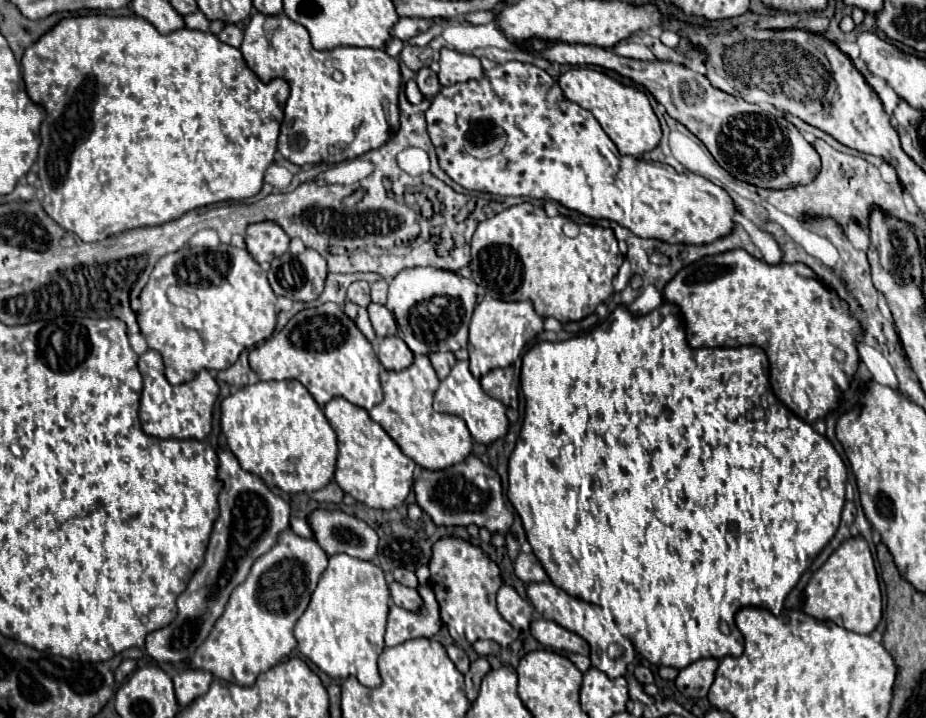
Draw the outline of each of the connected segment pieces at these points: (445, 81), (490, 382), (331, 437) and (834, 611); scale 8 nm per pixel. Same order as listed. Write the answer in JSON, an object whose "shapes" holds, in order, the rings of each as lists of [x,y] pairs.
{"shapes":[[[[442,49],[438,63],[440,63],[438,79],[440,79],[440,85],[444,87],[482,77],[480,61],[474,55],[466,55],[454,49]]],[[[511,367],[490,371],[488,375],[480,377],[480,383],[490,397],[502,401],[505,406],[512,406],[514,400],[517,400],[519,380]]],[[[258,381],[238,389],[220,405],[220,427],[240,465],[286,493],[318,491],[334,477],[336,433],[300,381]]],[[[864,537],[846,539],[830,555],[830,559],[810,577],[804,593],[806,593],[804,603],[806,615],[820,621],[834,621],[836,625],[848,631],[870,635],[882,619],[882,591],[874,559]]]]}

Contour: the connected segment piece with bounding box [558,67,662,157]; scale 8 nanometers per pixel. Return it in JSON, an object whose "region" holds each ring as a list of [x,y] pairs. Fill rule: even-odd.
{"region":[[[582,67],[582,69],[570,69],[564,75],[560,75],[558,85],[562,87],[566,99],[578,103],[580,107],[588,109],[596,121],[602,125],[606,135],[614,141],[618,151],[622,155],[632,155],[632,157],[642,157],[644,153],[652,151],[658,147],[658,141],[662,137],[660,121],[654,115],[648,97],[632,87],[626,87],[612,77],[608,77],[602,71]]]}

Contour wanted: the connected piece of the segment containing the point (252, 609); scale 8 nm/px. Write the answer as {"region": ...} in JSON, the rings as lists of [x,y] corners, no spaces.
{"region":[[[292,529],[280,533],[278,543],[256,559],[246,583],[234,589],[212,633],[196,649],[190,667],[206,669],[214,677],[236,685],[252,685],[258,673],[284,661],[296,647],[294,623],[306,611],[326,567],[328,555],[316,541],[302,539]]]}

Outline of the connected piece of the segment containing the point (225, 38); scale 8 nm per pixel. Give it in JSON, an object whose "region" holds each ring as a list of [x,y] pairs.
{"region":[[[228,23],[228,25],[220,31],[218,39],[220,39],[222,43],[226,43],[226,45],[240,47],[240,43],[242,43],[242,31],[240,31],[236,25],[230,25],[230,23]]]}

